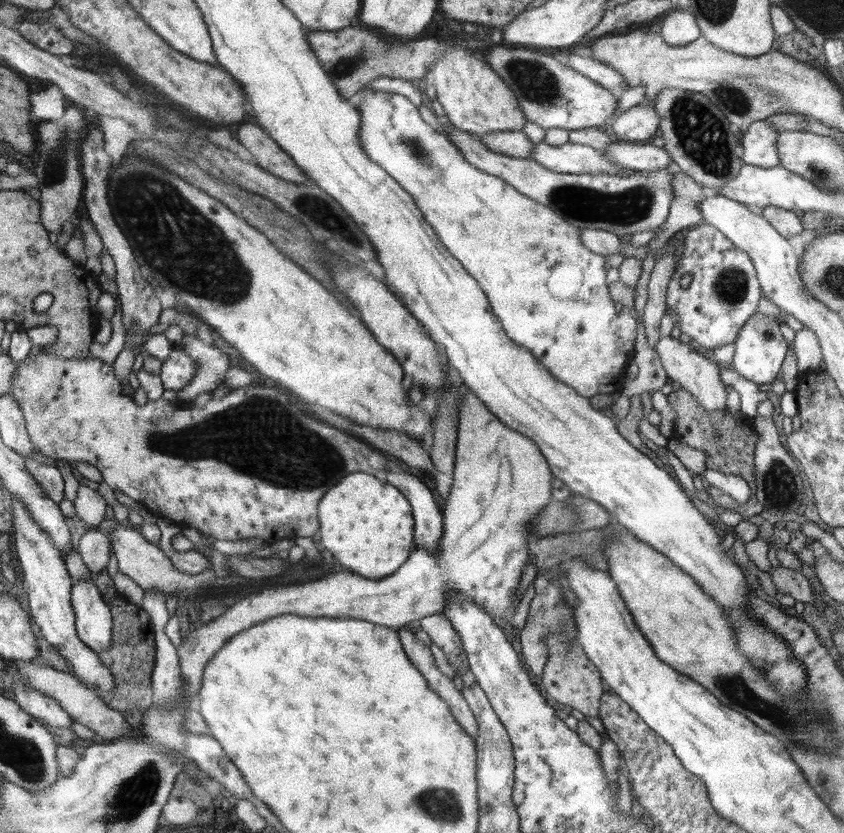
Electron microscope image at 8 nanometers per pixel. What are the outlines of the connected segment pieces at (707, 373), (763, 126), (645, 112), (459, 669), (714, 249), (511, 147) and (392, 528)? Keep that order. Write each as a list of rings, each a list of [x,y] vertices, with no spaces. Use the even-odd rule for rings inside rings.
[[[672,336],[660,337],[656,343],[655,351],[662,361],[665,374],[672,381],[680,383],[680,386],[698,402],[698,405],[708,413],[722,411],[729,405],[727,402],[726,387],[721,380],[721,367],[713,359],[704,357],[692,350],[690,344],[684,344],[680,338]]]
[[[764,119],[750,124],[742,135],[743,163],[760,168],[774,168],[780,165],[776,137],[778,132],[774,132]]]
[[[648,104],[634,105],[618,114],[612,122],[612,130],[618,141],[642,142],[658,137],[658,114]]]
[[[444,613],[426,616],[420,619],[420,628],[427,632],[433,644],[442,650],[450,666],[456,670],[457,676],[462,678],[463,686],[470,688],[476,679],[470,672],[462,639],[458,631],[452,627],[450,619]]]
[[[700,223],[697,227],[689,228],[677,240],[680,245],[683,243],[684,253],[668,283],[665,314],[670,316],[674,325],[678,324],[678,330],[682,334],[688,334],[692,341],[708,350],[732,344],[737,339],[742,325],[757,311],[762,298],[753,260],[708,223]],[[686,273],[690,273],[692,280],[687,288],[682,288],[680,280]]]
[[[496,131],[478,138],[488,150],[519,159],[530,160],[530,151],[534,142],[522,131]]]
[[[353,472],[340,480],[318,504],[320,542],[338,562],[369,579],[381,579],[404,564],[414,549],[413,511],[398,489],[367,472]]]

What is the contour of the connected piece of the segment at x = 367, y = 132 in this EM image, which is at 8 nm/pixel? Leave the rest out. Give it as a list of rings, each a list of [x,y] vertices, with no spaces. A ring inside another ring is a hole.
[[[366,86],[359,95],[360,110],[360,129],[358,129],[358,142],[362,146],[362,150],[366,152],[366,156],[370,158],[372,163],[378,164],[386,174],[390,174],[414,200],[414,204],[418,206],[418,210],[422,212],[424,220],[431,224],[438,236],[438,240],[444,244],[446,250],[458,259],[462,266],[468,271],[468,274],[476,280],[478,286],[486,294],[492,312],[500,320],[500,324],[509,340],[514,340],[521,344],[526,350],[530,351],[539,364],[542,364],[549,370],[557,380],[570,388],[574,388],[575,392],[583,398],[590,399],[600,395],[608,397],[616,392],[620,392],[626,382],[627,367],[634,352],[634,343],[636,343],[636,335],[638,335],[638,322],[636,322],[635,308],[622,309],[616,307],[616,304],[610,298],[609,285],[606,280],[606,258],[602,255],[590,252],[582,242],[580,242],[580,232],[578,228],[572,224],[568,224],[559,214],[552,212],[550,208],[543,204],[538,204],[535,200],[524,196],[510,184],[506,184],[504,180],[490,173],[482,172],[469,164],[464,155],[458,151],[456,145],[450,141],[445,135],[438,133],[430,124],[427,124],[420,113],[418,107],[414,106],[408,98],[401,94],[393,92],[376,91]]]

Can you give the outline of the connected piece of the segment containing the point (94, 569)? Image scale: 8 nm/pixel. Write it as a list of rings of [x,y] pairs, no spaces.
[[[99,530],[87,531],[80,538],[78,544],[78,556],[86,564],[92,574],[92,580],[98,577],[100,571],[108,565],[108,559],[111,558],[110,541]]]

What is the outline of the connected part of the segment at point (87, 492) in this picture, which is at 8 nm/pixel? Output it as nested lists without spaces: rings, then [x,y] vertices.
[[[82,484],[78,488],[73,506],[75,515],[90,526],[98,527],[108,514],[107,503],[99,492]]]

